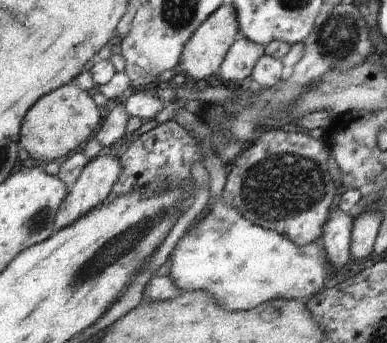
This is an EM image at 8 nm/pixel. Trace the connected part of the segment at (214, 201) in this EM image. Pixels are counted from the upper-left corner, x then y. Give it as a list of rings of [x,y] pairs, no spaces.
[[[185,108],[179,109],[174,118],[187,129],[187,132],[202,146],[204,166],[209,174],[209,200],[208,212],[204,217],[195,223],[193,228],[186,232],[170,256],[169,276],[172,283],[184,291],[205,291],[216,297],[216,301],[228,311],[251,310],[255,306],[277,299],[305,300],[321,291],[323,284],[329,281],[335,274],[335,268],[328,261],[324,247],[320,242],[300,247],[288,236],[282,235],[253,221],[247,220],[238,208],[230,205],[224,199],[224,188],[228,181],[228,174],[225,172],[225,163],[214,152],[212,141],[212,128],[199,118],[195,113],[187,112]]]

